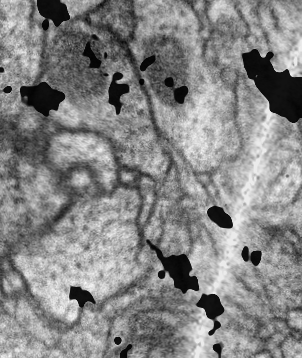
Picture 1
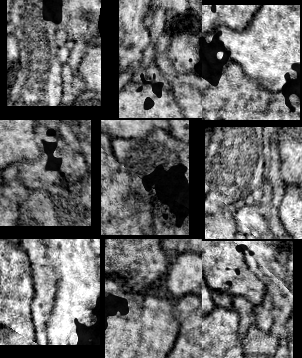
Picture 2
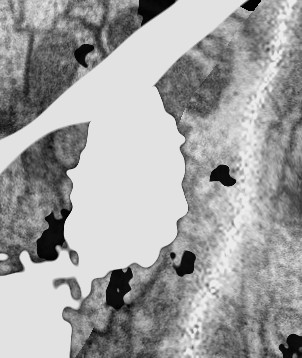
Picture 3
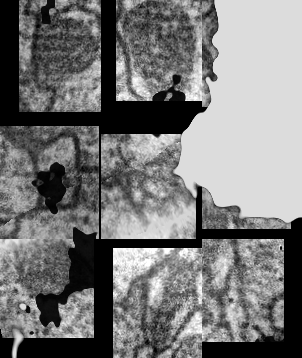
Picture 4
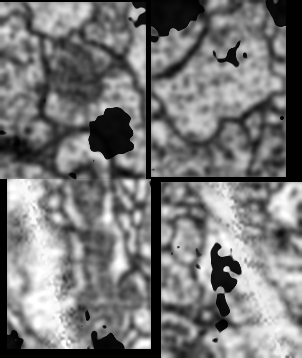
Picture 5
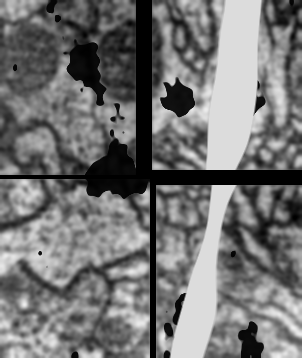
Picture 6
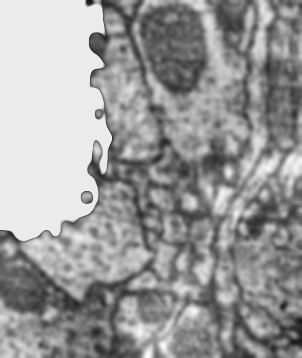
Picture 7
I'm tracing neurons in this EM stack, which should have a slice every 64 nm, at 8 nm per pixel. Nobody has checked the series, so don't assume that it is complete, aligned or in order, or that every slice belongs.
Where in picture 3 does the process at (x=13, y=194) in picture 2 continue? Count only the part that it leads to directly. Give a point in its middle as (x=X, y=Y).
(x=168, y=281)

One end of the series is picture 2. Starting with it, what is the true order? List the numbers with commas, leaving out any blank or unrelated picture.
2, 5, 1, 6, 7, 3, 4

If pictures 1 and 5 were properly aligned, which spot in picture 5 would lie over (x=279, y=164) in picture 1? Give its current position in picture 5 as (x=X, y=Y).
(x=135, y=328)

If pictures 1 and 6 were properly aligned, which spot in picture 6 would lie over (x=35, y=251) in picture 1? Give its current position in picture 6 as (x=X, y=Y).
(x=6, y=247)

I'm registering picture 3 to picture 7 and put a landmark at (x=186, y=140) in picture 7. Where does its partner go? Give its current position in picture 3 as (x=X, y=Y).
(x=205, y=160)

